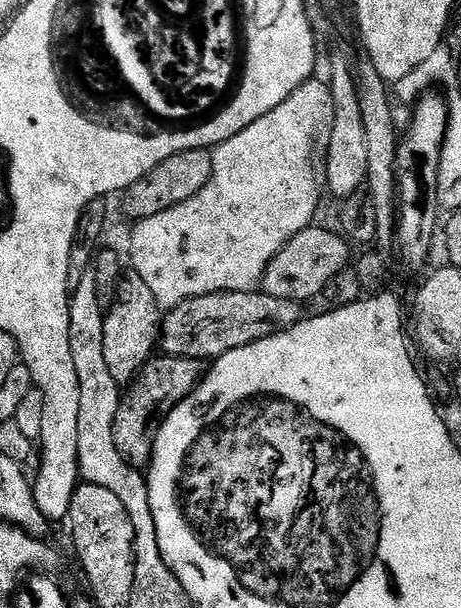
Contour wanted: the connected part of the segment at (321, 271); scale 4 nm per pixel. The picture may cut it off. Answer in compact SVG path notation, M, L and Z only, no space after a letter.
M317 227L304 228L299 234L295 234L295 238L291 238L291 242L287 242L287 246L283 246L283 250L279 250L279 254L275 254L275 258L261 275L260 291L266 292L271 298L306 302L312 296L320 297L327 282L350 267L350 245L336 231L328 232L325 228Z

